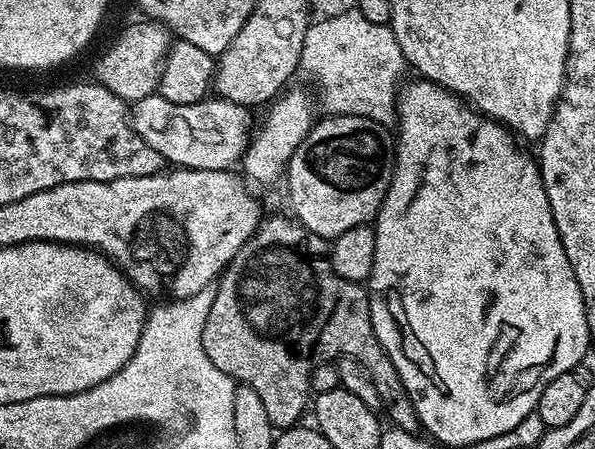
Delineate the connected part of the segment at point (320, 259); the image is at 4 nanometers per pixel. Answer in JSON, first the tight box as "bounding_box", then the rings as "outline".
{"bounding_box":[202,216,420,433],"outline":[[[265,216],[261,220],[256,234],[240,248],[238,255],[234,255],[215,286],[214,303],[202,333],[202,345],[210,363],[214,363],[218,371],[230,375],[233,381],[254,387],[266,406],[270,423],[283,431],[295,426],[301,420],[299,417],[303,415],[304,408],[307,405],[309,408],[312,373],[317,365],[352,357],[370,371],[370,379],[374,379],[374,387],[378,387],[383,408],[388,408],[388,417],[392,420],[389,422],[402,431],[416,433],[420,429],[420,421],[416,417],[414,403],[394,363],[390,363],[390,355],[386,355],[382,343],[378,343],[378,335],[374,335],[367,288],[359,281],[342,279],[342,275],[334,271],[329,254],[320,250],[320,245],[321,242],[291,216]]]}

